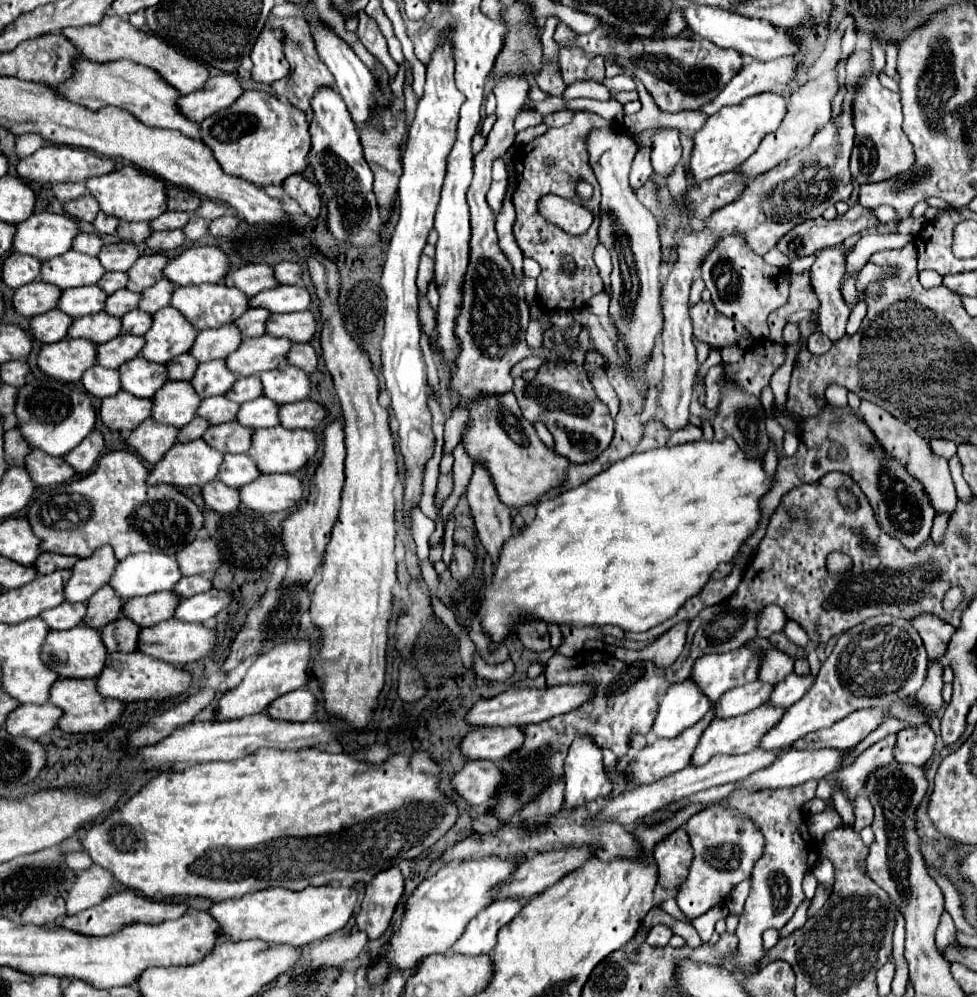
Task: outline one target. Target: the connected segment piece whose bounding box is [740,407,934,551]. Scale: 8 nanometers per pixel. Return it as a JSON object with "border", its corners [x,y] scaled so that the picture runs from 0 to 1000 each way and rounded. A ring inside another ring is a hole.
{"border":[[[843,408],[843,412],[837,418],[829,418],[821,422],[821,436],[819,436],[819,448],[813,458],[800,458],[796,462],[796,472],[792,478],[792,486],[786,492],[782,501],[778,501],[780,509],[780,523],[778,531],[759,547],[757,553],[768,553],[774,551],[782,529],[786,527],[786,521],[798,507],[798,501],[802,494],[807,494],[813,488],[819,488],[823,484],[835,484],[839,482],[845,474],[860,472],[870,476],[882,490],[882,494],[888,498],[895,519],[901,527],[901,531],[913,539],[919,539],[919,543],[929,551],[929,553],[940,553],[952,539],[954,533],[954,523],[956,523],[956,511],[950,505],[950,498],[944,490],[944,486],[929,476],[929,472],[919,466],[915,460],[911,460],[888,426],[874,416],[868,408],[862,412],[850,412]],[[856,418],[860,418],[860,426],[854,426]]]}

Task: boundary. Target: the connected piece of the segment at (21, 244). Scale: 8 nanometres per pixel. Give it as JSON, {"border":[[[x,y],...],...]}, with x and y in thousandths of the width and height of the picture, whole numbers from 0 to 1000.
{"border":[[[37,214],[29,222],[16,226],[14,250],[37,260],[53,260],[74,250],[82,226],[76,218],[57,214]]]}

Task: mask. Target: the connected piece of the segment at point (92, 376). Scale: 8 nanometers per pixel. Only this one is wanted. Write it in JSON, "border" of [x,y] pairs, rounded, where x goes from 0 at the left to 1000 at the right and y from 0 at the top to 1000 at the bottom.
{"border":[[[98,366],[96,370],[90,370],[84,378],[84,388],[96,396],[96,398],[111,398],[111,396],[119,396],[123,392],[123,374],[119,374],[119,370],[106,370],[102,366]]]}

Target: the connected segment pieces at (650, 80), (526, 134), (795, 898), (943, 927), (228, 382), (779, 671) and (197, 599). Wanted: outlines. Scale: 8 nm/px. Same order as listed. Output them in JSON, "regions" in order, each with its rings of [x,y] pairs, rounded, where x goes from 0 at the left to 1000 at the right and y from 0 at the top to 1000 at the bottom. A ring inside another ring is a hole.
{"regions":[[[[573,23],[567,33],[567,41],[571,45],[592,45],[602,55],[633,55],[633,63],[653,77],[673,107],[684,113],[704,111],[704,109],[716,109],[721,103],[729,101],[737,89],[757,71],[759,57],[751,49],[739,49],[735,45],[729,45],[727,41],[708,41],[700,37],[686,37],[686,39],[653,39],[653,43],[622,43],[620,39],[620,25],[612,27],[610,31],[602,35],[588,33],[579,23]]],[[[553,124],[547,127],[541,127],[531,133],[528,134],[527,144],[529,146],[533,146],[539,144],[547,140],[549,137],[554,136],[560,131],[561,127],[558,124]]],[[[827,783],[815,789],[786,791],[776,795],[755,793],[749,795],[745,803],[739,805],[741,811],[753,811],[755,817],[766,817],[784,842],[782,858],[774,864],[770,874],[770,894],[764,902],[762,916],[757,918],[757,928],[753,932],[755,952],[751,958],[739,962],[739,968],[751,976],[755,982],[766,982],[778,974],[778,966],[784,960],[780,950],[780,936],[788,930],[800,932],[813,918],[813,914],[823,906],[821,882],[835,866],[835,844],[827,836],[827,827],[821,819],[821,807],[833,799],[837,783]]],[[[964,916],[964,924],[960,928],[960,934],[958,934],[958,948],[962,952],[966,952],[968,948],[976,948],[979,946],[979,930],[976,930],[976,924],[972,920],[972,916]]],[[[229,360],[217,362],[217,364],[205,364],[201,378],[197,380],[199,390],[205,398],[217,398],[217,396],[229,396],[233,388],[240,386],[244,378],[231,370]]],[[[772,639],[768,643],[768,647],[774,647],[774,651],[778,651],[778,679],[776,679],[776,683],[796,687],[802,679],[807,679],[813,673],[813,661],[807,655],[794,651],[786,641]]],[[[215,591],[211,595],[186,601],[180,611],[180,621],[184,623],[213,623],[221,619],[225,613],[231,613],[237,605],[237,597],[227,591]]]]}

